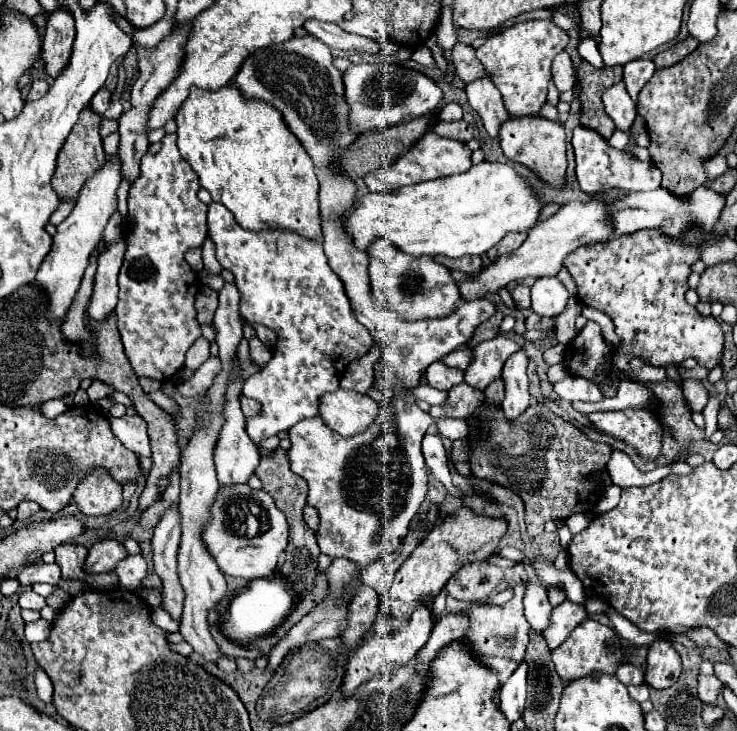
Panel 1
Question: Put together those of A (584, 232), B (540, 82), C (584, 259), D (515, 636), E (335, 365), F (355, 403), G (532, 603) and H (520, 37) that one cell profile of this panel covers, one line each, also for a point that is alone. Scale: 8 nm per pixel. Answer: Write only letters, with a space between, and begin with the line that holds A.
A
B H
C
D
E
F
G

